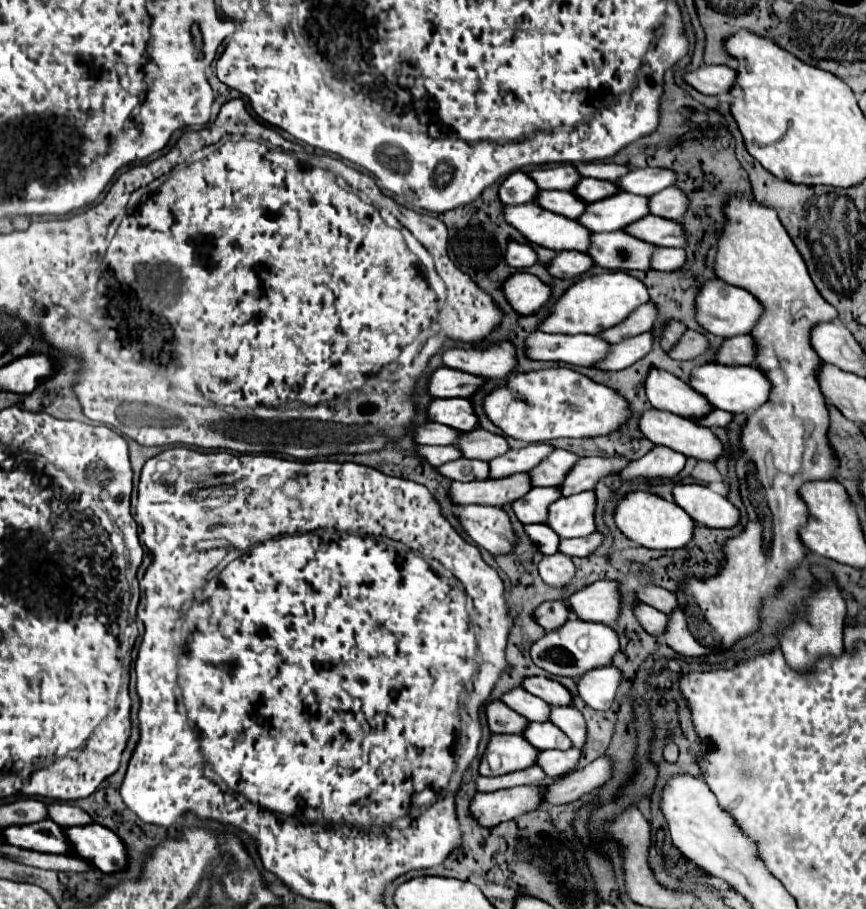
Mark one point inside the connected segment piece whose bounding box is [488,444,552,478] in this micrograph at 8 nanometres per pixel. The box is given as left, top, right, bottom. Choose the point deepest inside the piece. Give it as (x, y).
(514, 461)

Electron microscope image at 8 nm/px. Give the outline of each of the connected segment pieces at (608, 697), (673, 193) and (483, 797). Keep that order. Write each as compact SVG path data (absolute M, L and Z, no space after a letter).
M614 666L588 670L580 678L576 678L578 696L594 710L610 710L610 706L614 704L620 680L622 680L622 674Z
M670 186L648 198L648 210L652 216L660 216L666 220L678 220L686 212L686 202L682 202L682 192Z
M514 786L490 794L476 794L470 802L470 816L482 828L494 828L500 822L536 810L544 790L544 786Z

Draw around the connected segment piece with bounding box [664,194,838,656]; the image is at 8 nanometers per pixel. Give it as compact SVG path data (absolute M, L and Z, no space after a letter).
M734 194L726 200L722 212L726 222L722 234L718 236L714 274L728 284L748 290L750 294L754 294L756 300L760 300L762 316L750 330L750 336L756 344L754 366L766 374L772 390L768 400L748 414L740 432L740 456L736 458L736 474L740 498L748 512L748 522L740 536L724 542L724 562L718 574L706 580L698 580L694 576L684 578L680 582L680 588L676 590L678 606L668 614L664 642L682 656L704 656L730 648L736 640L758 630L762 600L774 596L778 592L778 586L782 584L782 578L786 578L786 570L792 570L804 560L804 548L798 538L798 528L806 524L806 506L802 498L798 498L798 488L810 480L830 480L836 470L836 458L826 442L826 402L814 378L820 358L814 356L814 350L810 350L810 326L814 326L814 322L836 322L838 316L834 314L834 306L830 306L816 290L806 264L802 262L802 256L792 244L774 208L768 208L754 198Z

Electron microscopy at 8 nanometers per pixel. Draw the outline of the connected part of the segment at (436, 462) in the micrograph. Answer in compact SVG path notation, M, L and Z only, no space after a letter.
M418 446L418 458L422 458L424 462L428 462L430 466L442 466L444 462L456 460L462 454L458 454L456 446Z

